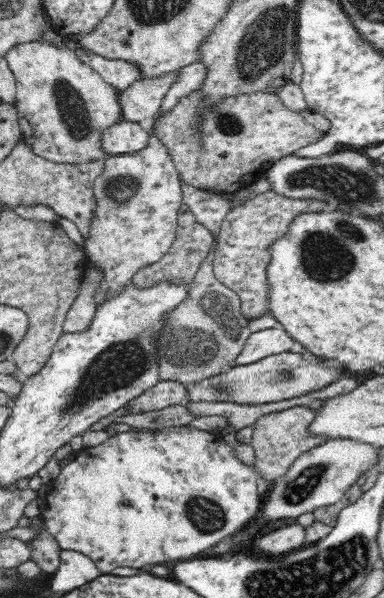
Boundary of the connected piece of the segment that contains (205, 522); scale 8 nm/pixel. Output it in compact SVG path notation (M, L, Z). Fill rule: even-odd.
M178 425L163 429L151 429L132 427L131 430L119 433L110 433L108 438L94 447L84 447L79 450L78 456L60 470L56 480L52 482L52 488L45 499L45 507L40 516L44 519L44 526L50 534L54 535L60 548L74 550L89 556L98 567L101 575L110 575L119 572L121 568L139 569L146 564L160 564L168 560L186 560L200 552L204 552L208 546L218 544L226 534L236 532L246 522L255 518L263 504L258 494L258 479L254 463L247 464L238 456L238 450L224 440L222 429L211 432L202 430L192 425Z

